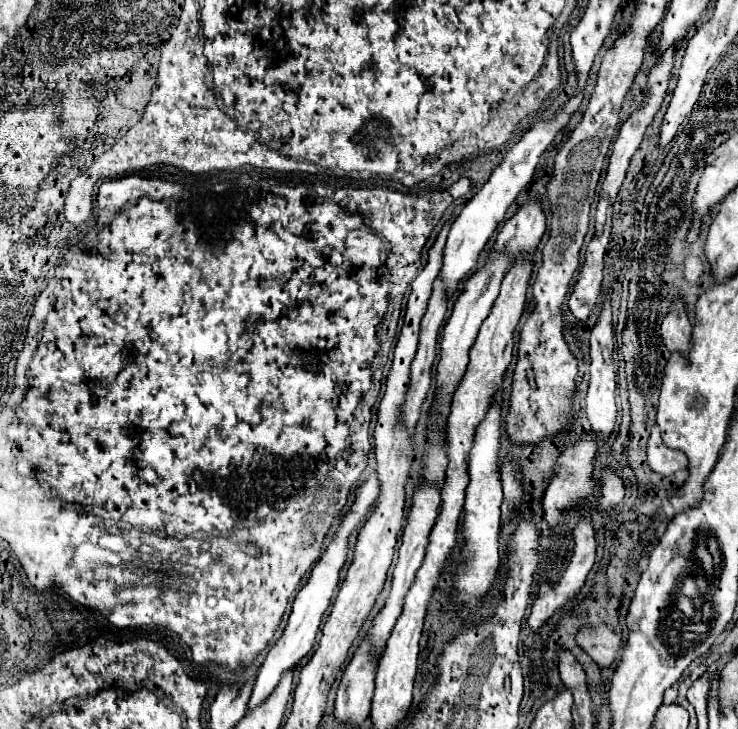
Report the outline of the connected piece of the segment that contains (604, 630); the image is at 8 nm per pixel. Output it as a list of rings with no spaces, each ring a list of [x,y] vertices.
[[[596,625],[578,631],[578,645],[600,667],[610,667],[618,659],[618,651],[622,649],[624,641],[608,625]]]

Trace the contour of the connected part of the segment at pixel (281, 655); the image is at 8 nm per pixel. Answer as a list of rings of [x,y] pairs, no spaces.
[[[376,473],[370,475],[370,479],[358,487],[356,491],[356,503],[352,507],[352,511],[342,519],[342,525],[338,527],[336,531],[336,539],[328,545],[326,553],[320,557],[320,561],[314,565],[312,573],[310,573],[310,579],[308,583],[298,591],[294,603],[292,603],[292,613],[290,613],[290,619],[288,619],[288,625],[282,633],[282,637],[278,639],[278,643],[268,651],[260,671],[258,671],[258,677],[256,677],[256,683],[254,683],[254,689],[252,689],[252,697],[250,697],[250,703],[248,703],[248,709],[256,709],[256,705],[262,705],[268,695],[272,695],[272,689],[276,689],[276,683],[280,683],[280,677],[284,677],[284,673],[288,673],[288,669],[294,669],[296,665],[300,665],[300,661],[310,653],[312,645],[314,645],[314,639],[316,639],[316,633],[318,633],[318,627],[322,623],[322,615],[326,613],[328,605],[330,605],[330,599],[338,587],[338,579],[340,579],[340,569],[342,565],[346,563],[346,555],[348,555],[348,541],[350,541],[350,533],[362,523],[362,519],[366,519],[366,515],[370,513],[374,501],[378,497],[378,479],[376,479]]]

